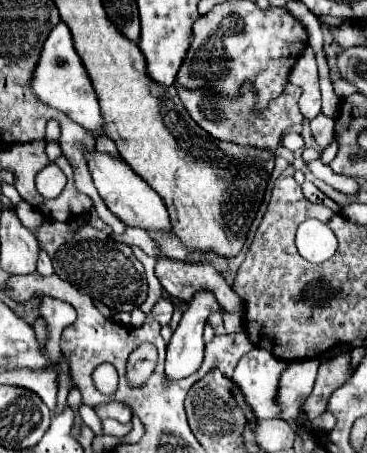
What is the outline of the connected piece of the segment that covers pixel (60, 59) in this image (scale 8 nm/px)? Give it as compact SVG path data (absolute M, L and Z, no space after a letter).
M58 22L52 28L50 36L46 38L46 42L42 46L42 54L38 58L38 64L32 72L32 78L30 78L28 86L42 104L64 112L70 120L78 122L86 130L92 132L92 130L102 128L102 116L100 116L100 108L98 108L96 90L94 90L92 80L90 80L88 72L82 64L82 58L78 56L76 48L74 48L70 28L64 22Z

